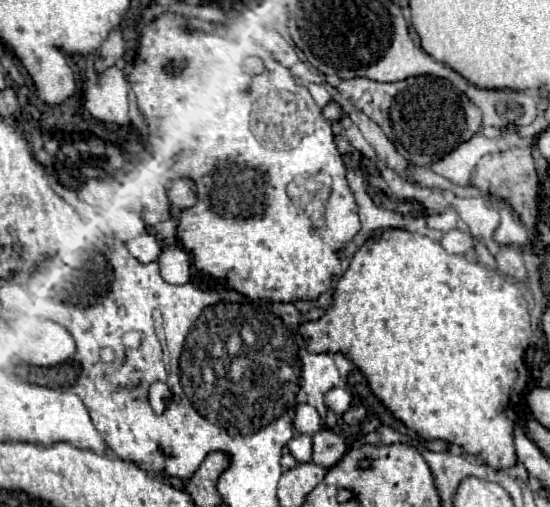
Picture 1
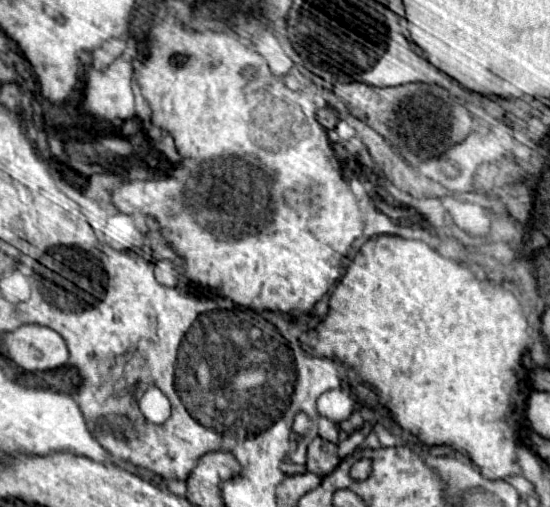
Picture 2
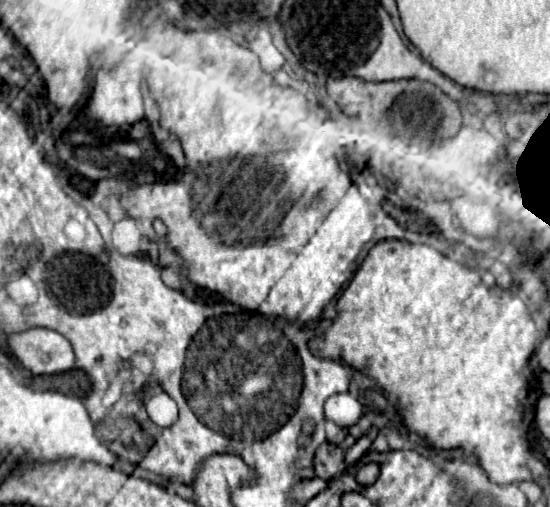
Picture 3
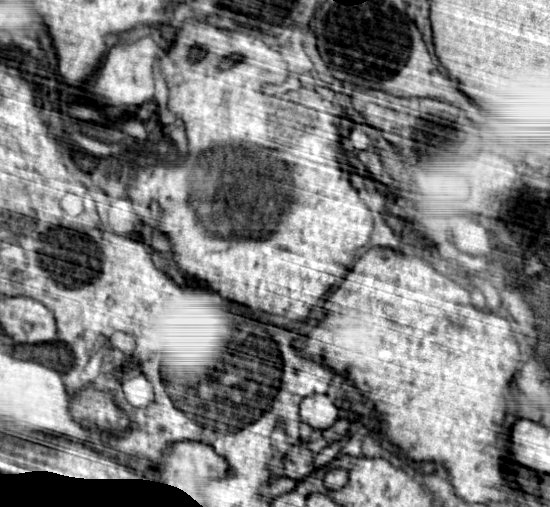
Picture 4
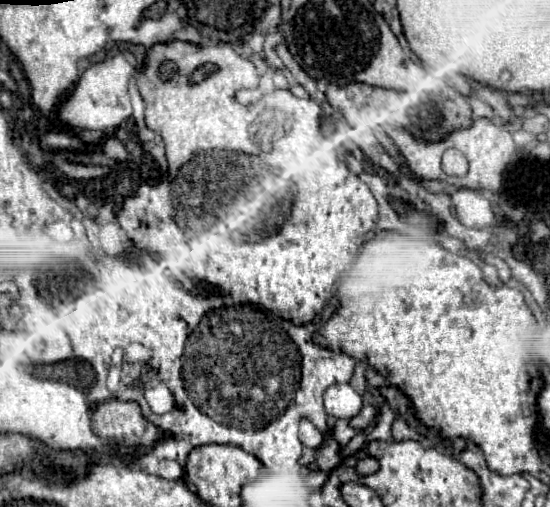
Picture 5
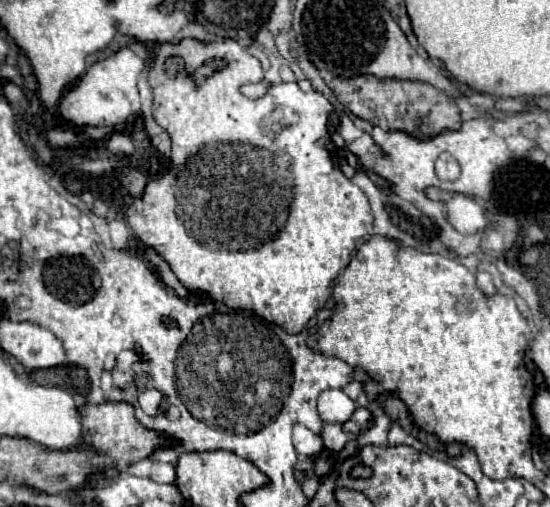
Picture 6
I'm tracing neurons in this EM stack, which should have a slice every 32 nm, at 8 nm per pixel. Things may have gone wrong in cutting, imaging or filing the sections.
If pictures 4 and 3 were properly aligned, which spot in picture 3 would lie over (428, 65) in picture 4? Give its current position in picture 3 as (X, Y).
(399, 46)

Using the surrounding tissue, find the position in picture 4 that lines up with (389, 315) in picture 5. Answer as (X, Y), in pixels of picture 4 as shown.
(374, 331)

